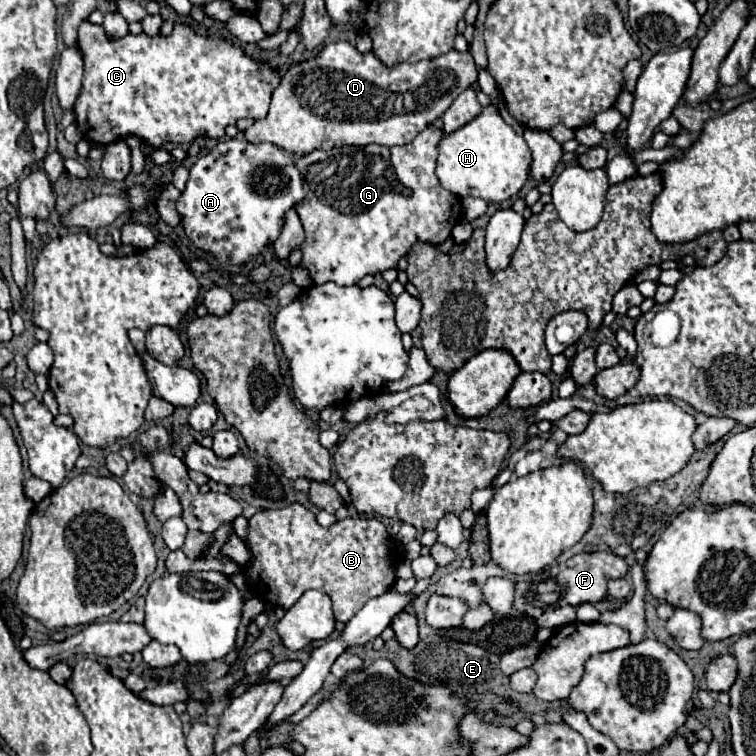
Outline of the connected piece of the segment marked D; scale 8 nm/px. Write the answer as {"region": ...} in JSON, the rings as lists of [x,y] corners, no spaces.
{"region":[[[332,42],[332,44],[326,44],[324,50],[322,50],[316,58],[306,60],[306,62],[302,62],[302,64],[294,64],[294,66],[290,66],[290,68],[282,74],[280,84],[278,84],[278,86],[274,88],[274,92],[272,92],[272,104],[270,104],[268,114],[266,114],[264,118],[256,120],[250,128],[246,128],[244,136],[246,136],[248,142],[272,142],[272,144],[280,146],[282,150],[292,152],[292,154],[300,154],[300,156],[302,156],[302,154],[310,154],[312,150],[318,150],[318,148],[320,148],[320,150],[332,150],[334,146],[368,146],[368,144],[382,144],[382,146],[392,148],[392,146],[400,146],[400,144],[412,142],[412,140],[416,138],[418,132],[422,132],[422,130],[424,130],[426,126],[430,126],[436,118],[440,118],[440,116],[446,112],[446,108],[450,108],[450,104],[456,100],[456,96],[458,96],[460,92],[464,92],[466,88],[470,88],[476,80],[478,80],[478,70],[476,70],[474,60],[472,60],[472,56],[470,56],[468,52],[450,50],[450,52],[442,54],[442,56],[432,58],[432,60],[422,60],[422,62],[416,62],[416,64],[406,64],[406,62],[404,62],[404,64],[398,64],[396,68],[386,68],[372,52],[360,54],[360,52],[356,52],[356,48],[354,48],[352,44],[348,44],[348,42]]]}

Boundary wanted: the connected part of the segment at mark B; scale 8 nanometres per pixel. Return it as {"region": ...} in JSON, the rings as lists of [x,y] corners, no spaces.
{"region":[[[290,504],[280,510],[262,510],[248,522],[246,546],[252,554],[246,568],[248,590],[254,590],[254,596],[274,606],[278,604],[284,610],[306,590],[314,588],[330,596],[336,620],[348,622],[366,600],[384,594],[396,580],[394,562],[400,554],[396,546],[392,546],[392,560],[388,560],[388,532],[376,518],[344,518],[324,528],[308,508]]]}

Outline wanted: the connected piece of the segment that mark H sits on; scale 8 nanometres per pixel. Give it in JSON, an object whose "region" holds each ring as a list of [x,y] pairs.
{"region":[[[490,104],[466,126],[446,134],[438,144],[436,176],[452,194],[482,198],[486,202],[504,202],[520,192],[530,178],[532,154],[524,138],[516,134]]]}

